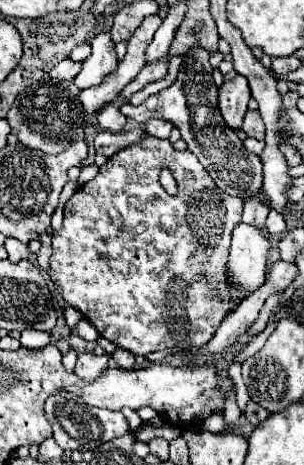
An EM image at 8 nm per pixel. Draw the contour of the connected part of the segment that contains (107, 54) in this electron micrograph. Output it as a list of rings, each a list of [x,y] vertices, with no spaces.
[[[99,33],[91,39],[91,57],[83,63],[83,69],[73,79],[73,85],[79,89],[87,89],[93,85],[99,85],[107,77],[107,73],[113,73],[117,69],[117,55],[115,45],[111,41],[109,33]]]

